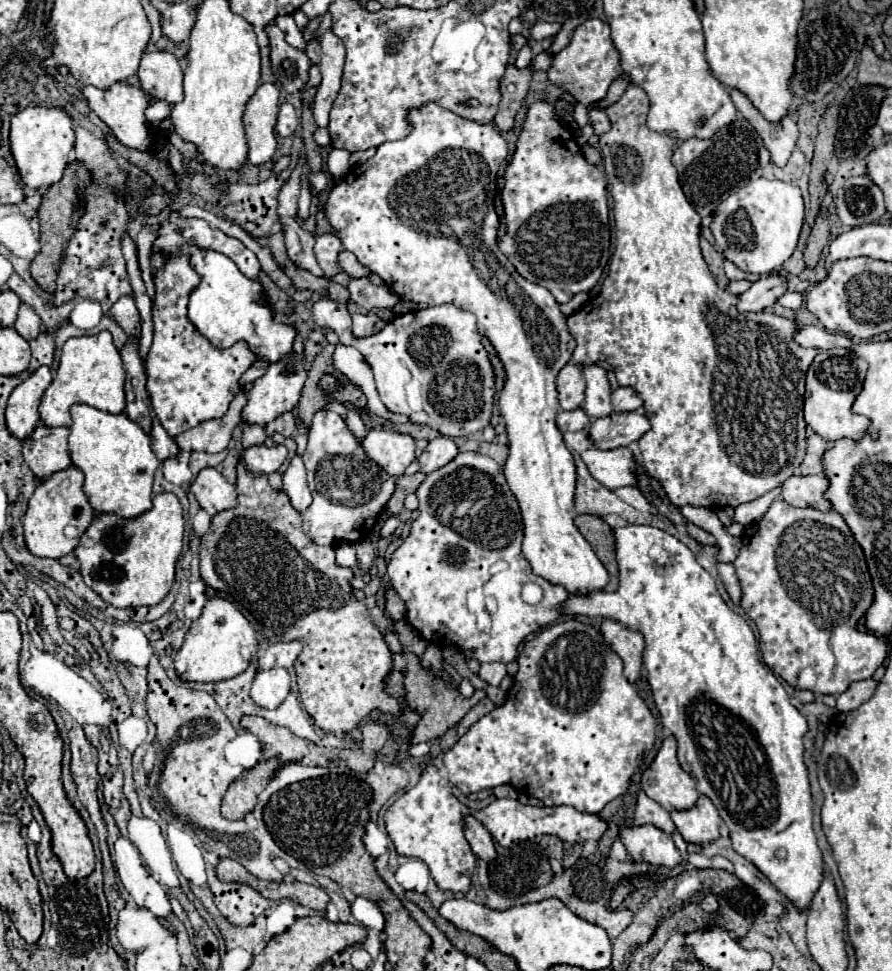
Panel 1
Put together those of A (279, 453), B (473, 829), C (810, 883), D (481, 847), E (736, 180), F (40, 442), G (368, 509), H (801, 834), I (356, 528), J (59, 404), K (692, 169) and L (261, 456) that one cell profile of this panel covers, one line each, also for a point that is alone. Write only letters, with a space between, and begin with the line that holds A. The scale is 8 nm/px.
A L
B D
C H
E K
F
G I
J

